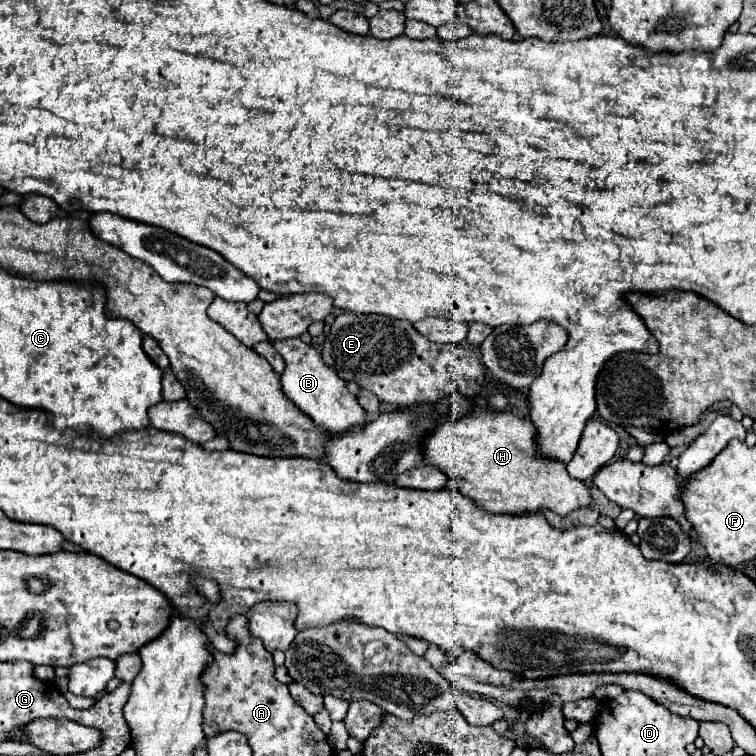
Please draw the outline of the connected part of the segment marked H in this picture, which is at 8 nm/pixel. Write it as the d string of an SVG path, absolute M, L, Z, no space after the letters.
M476 410L476 412L468 412L458 420L442 420L442 424L436 424L436 430L432 430L428 438L422 440L422 456L424 456L424 464L446 472L446 476L452 482L456 482L458 490L464 496L476 500L476 504L480 504L488 512L524 514L524 512L538 512L540 508L550 508L564 516L576 508L584 508L592 504L588 486L580 480L574 480L566 472L566 466L562 462L546 460L538 456L536 430L532 428L532 422L516 418L510 412Z

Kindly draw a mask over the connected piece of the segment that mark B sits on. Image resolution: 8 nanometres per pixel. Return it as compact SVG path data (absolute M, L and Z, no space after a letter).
M288 338L280 342L272 342L274 348L282 354L286 368L280 376L284 394L304 412L308 414L318 426L324 426L332 434L346 434L354 430L362 430L368 422L366 412L360 408L358 400L346 390L346 382L324 364L318 350L314 350L310 344L304 344L300 338Z

